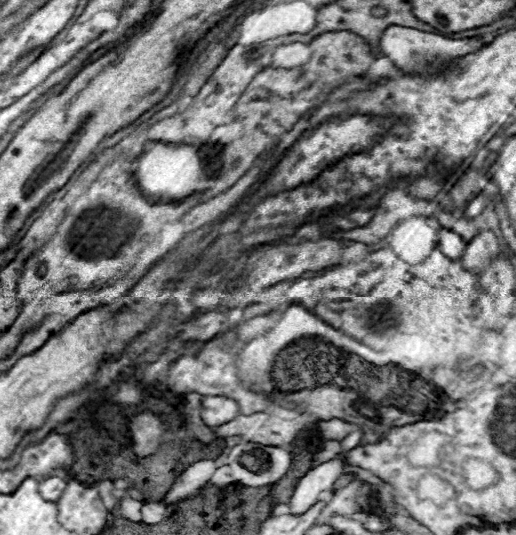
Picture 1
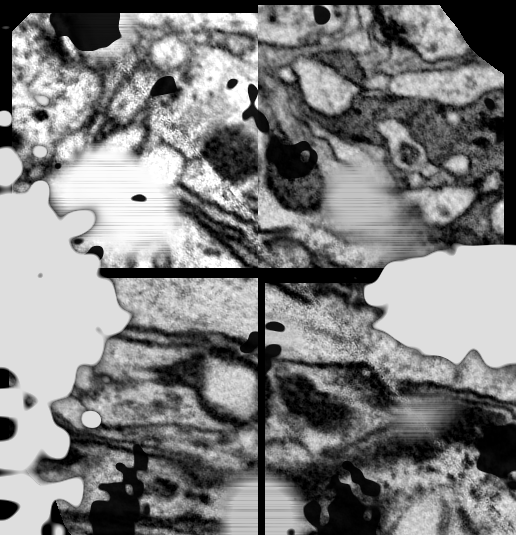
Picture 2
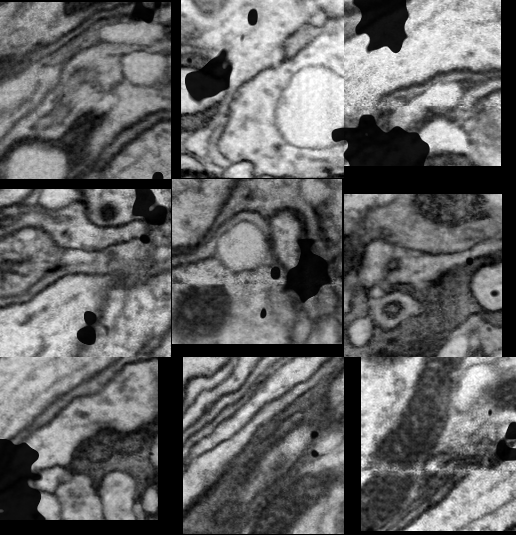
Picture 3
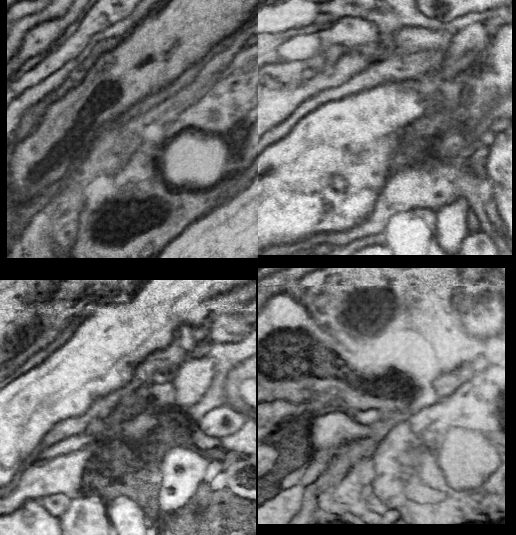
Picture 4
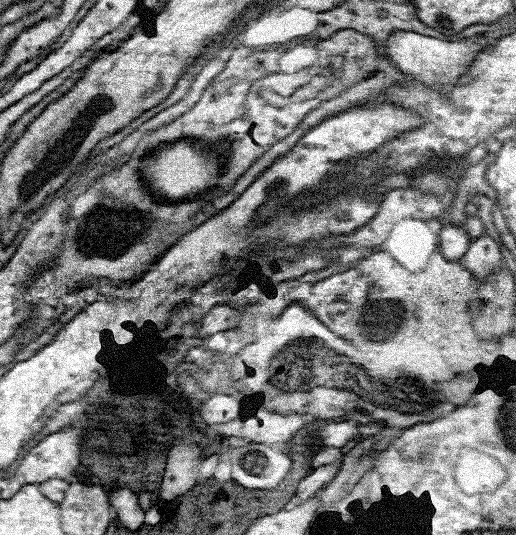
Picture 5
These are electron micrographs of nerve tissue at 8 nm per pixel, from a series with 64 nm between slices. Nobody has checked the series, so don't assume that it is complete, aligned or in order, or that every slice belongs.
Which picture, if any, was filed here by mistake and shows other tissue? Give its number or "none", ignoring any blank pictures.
none

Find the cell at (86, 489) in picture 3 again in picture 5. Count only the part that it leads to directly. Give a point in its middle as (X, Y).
(85, 513)

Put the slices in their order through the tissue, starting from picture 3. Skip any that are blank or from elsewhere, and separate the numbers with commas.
3, 2, 4, 5, 1

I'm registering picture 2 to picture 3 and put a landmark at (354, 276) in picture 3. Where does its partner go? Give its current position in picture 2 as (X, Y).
(416, 207)

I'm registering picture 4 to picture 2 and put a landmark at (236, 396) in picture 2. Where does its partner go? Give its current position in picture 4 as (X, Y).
(193, 157)

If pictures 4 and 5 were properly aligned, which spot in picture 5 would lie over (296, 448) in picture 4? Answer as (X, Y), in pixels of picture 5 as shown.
(307, 459)

